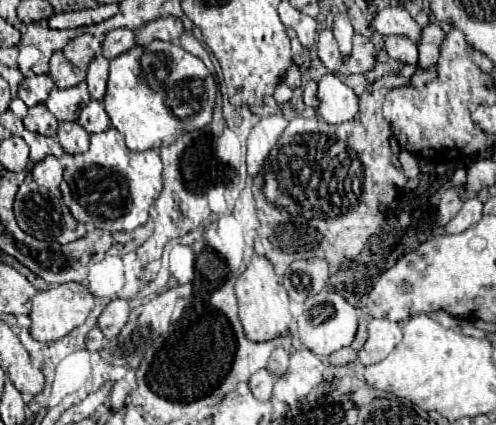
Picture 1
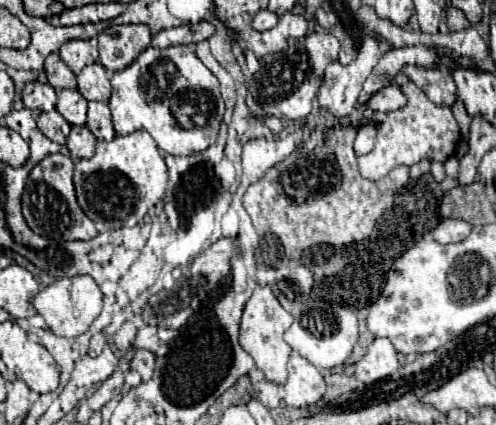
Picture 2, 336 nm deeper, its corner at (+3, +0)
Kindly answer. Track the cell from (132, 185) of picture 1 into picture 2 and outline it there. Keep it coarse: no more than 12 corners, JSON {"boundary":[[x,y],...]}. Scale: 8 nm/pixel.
{"boundary":[[144,130],[76,162],[90,220],[136,226],[164,198],[166,162]]}

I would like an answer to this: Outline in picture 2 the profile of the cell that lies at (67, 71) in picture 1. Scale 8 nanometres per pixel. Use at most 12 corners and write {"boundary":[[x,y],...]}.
{"boundary":[[50,54],[44,62],[48,82],[56,90],[76,88],[74,72]]}

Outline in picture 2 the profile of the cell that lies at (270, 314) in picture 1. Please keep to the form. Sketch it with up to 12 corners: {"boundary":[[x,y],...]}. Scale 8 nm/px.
{"boundary":[[270,286],[242,314],[240,346],[268,382],[284,384],[292,316]]}

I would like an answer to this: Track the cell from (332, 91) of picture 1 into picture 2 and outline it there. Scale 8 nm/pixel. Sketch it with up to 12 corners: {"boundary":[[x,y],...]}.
{"boundary":[[388,84],[368,106],[376,114],[406,104],[402,88]]}

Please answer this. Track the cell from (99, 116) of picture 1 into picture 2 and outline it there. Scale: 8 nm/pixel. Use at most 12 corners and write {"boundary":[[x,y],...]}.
{"boundary":[[88,104],[86,126],[98,140],[116,136],[110,108]]}

